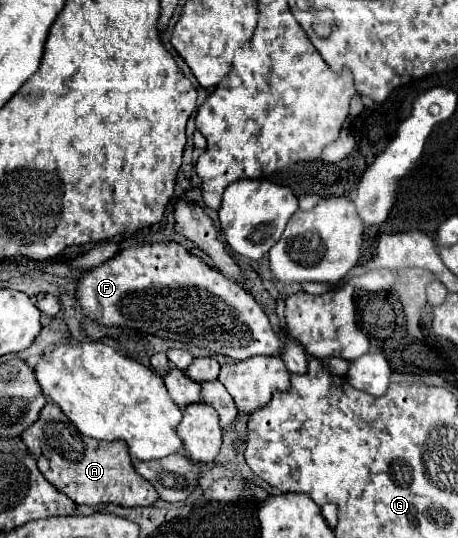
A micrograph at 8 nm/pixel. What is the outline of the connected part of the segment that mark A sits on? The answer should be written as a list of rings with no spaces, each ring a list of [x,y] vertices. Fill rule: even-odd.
[[[46,403],[46,407],[40,411],[40,419],[24,429],[22,441],[36,459],[40,473],[76,505],[118,503],[126,507],[148,507],[158,499],[154,487],[134,471],[124,441],[96,441],[80,435],[56,403]]]

